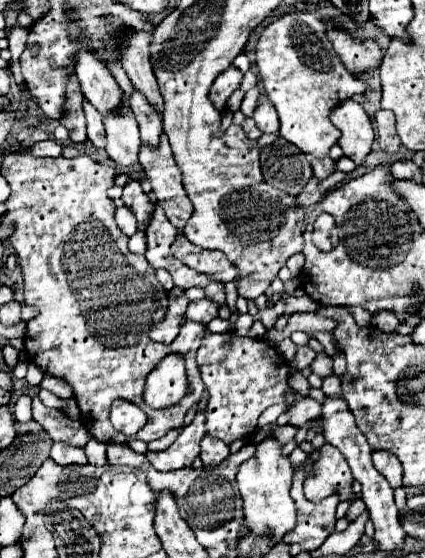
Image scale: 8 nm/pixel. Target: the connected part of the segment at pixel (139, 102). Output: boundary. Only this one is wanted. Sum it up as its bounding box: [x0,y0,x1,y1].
[129,89,163,149]

